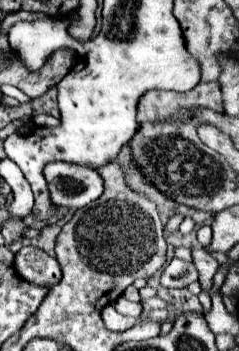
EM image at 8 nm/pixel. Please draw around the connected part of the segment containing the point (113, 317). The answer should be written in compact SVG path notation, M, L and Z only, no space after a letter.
M112 304L104 308L104 326L108 330L128 330L128 328L132 328L138 322L140 322L138 318L126 318L126 316L118 314Z

